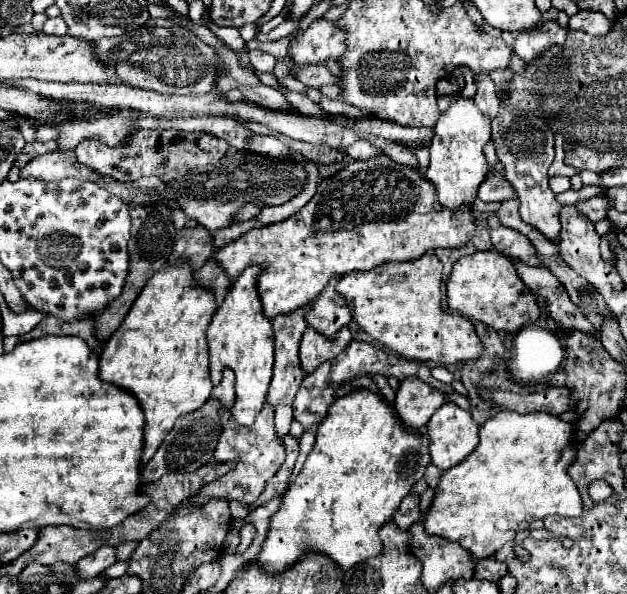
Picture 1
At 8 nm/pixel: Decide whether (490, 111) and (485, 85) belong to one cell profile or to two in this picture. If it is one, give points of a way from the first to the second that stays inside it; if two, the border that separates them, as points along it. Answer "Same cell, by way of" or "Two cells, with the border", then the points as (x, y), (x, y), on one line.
Same cell, by way of (488, 98)

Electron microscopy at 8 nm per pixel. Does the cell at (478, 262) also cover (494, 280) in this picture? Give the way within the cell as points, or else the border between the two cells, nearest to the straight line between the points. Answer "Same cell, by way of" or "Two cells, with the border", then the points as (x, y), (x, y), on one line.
Same cell, by way of (488, 270)

